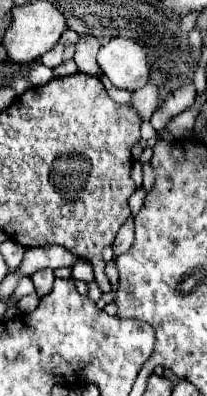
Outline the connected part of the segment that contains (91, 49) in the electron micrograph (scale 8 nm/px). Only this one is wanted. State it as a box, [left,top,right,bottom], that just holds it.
[75,35,101,77]

